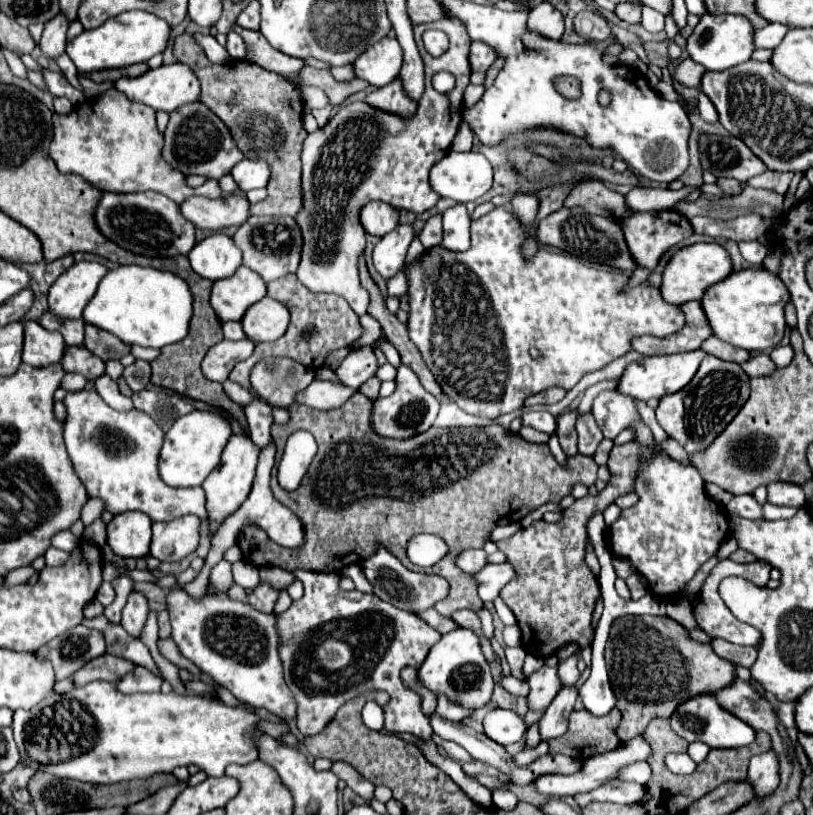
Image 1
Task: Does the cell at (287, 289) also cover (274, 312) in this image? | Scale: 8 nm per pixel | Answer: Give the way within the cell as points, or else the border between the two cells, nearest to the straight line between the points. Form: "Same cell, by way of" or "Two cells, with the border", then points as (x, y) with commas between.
Two cells, with the border (257, 343), (278, 340), (280, 336), (286, 333), (291, 322), (291, 314), (286, 306), (279, 300), (274, 300), (274, 298), (270, 298), (267, 295)

